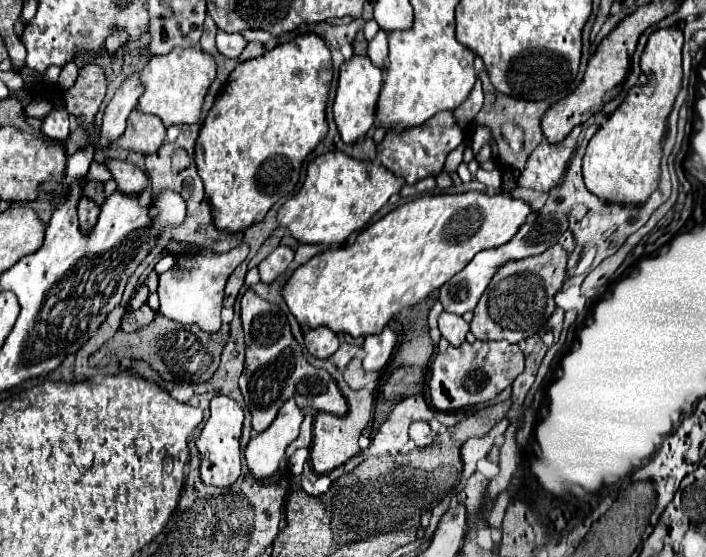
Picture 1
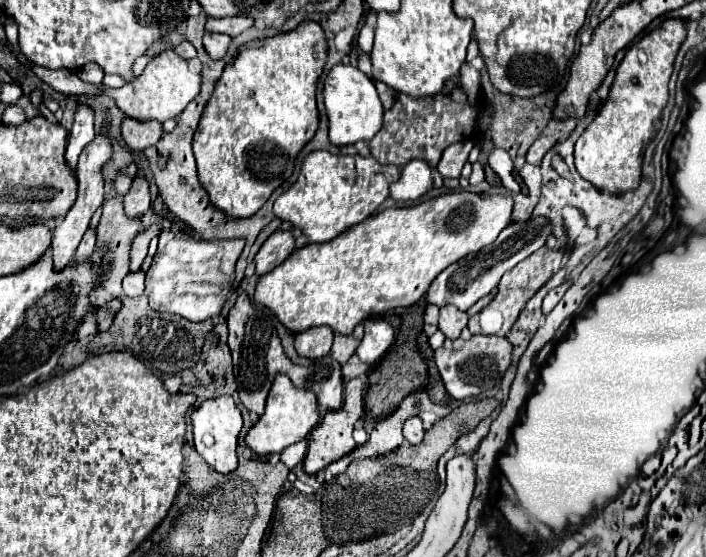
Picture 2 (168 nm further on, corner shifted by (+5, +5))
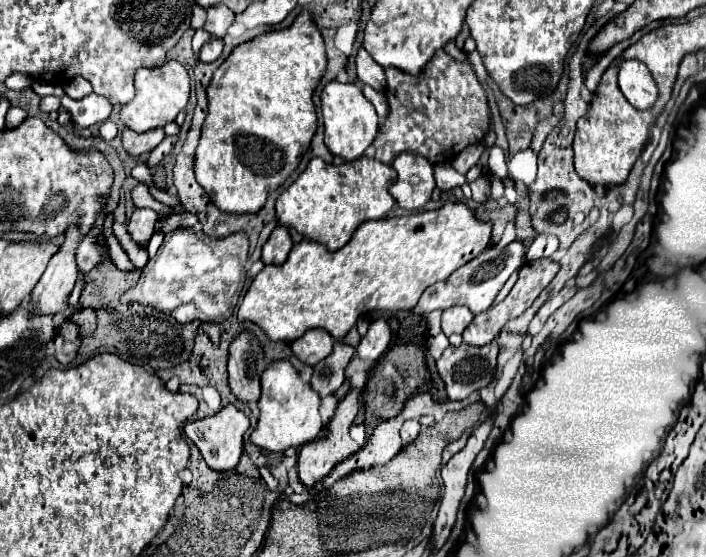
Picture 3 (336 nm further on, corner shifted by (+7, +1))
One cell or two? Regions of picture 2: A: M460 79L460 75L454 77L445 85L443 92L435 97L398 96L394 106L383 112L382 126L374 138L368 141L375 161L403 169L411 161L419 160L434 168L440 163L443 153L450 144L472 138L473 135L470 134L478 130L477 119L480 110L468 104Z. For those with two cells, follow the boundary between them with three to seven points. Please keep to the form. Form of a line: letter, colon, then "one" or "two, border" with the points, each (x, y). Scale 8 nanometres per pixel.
A: one

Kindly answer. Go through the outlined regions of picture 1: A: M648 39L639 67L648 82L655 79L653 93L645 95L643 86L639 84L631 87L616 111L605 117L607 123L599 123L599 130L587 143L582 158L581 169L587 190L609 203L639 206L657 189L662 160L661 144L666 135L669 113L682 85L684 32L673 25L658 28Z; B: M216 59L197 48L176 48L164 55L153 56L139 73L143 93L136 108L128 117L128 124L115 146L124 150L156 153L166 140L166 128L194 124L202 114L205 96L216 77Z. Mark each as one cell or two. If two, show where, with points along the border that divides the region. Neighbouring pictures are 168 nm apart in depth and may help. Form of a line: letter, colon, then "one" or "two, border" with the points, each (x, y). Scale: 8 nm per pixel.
A: one
B: two, border (136, 109), (154, 114), (165, 128)

